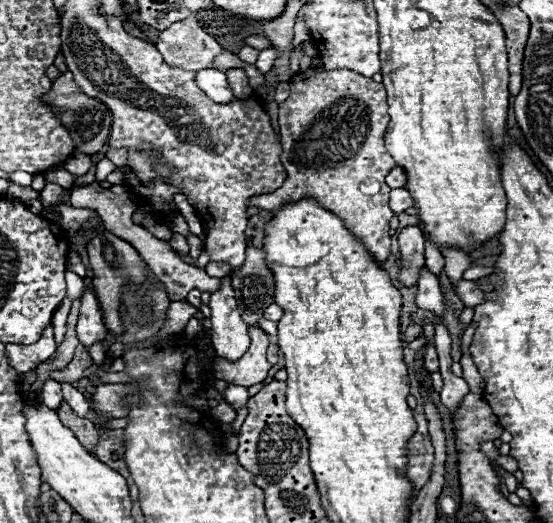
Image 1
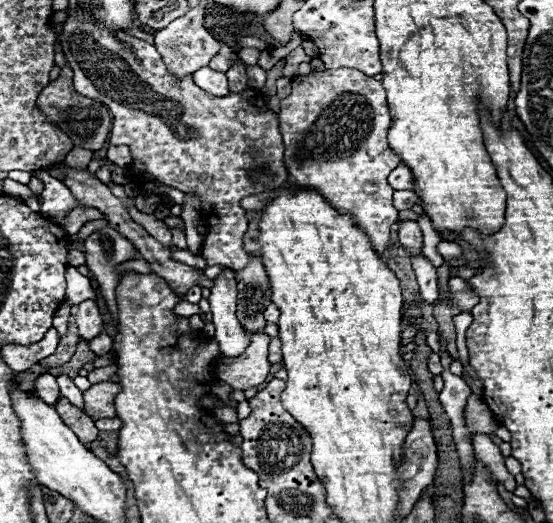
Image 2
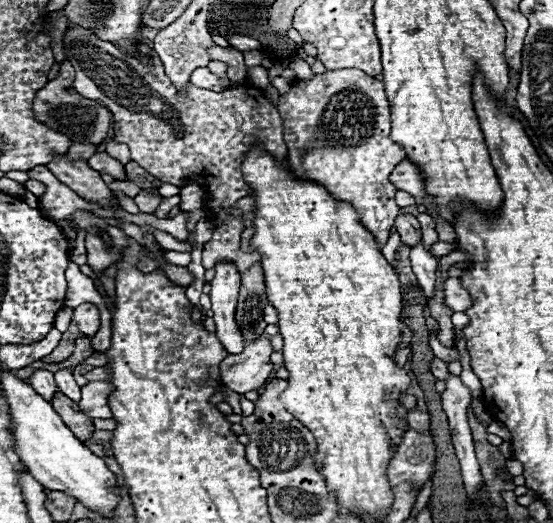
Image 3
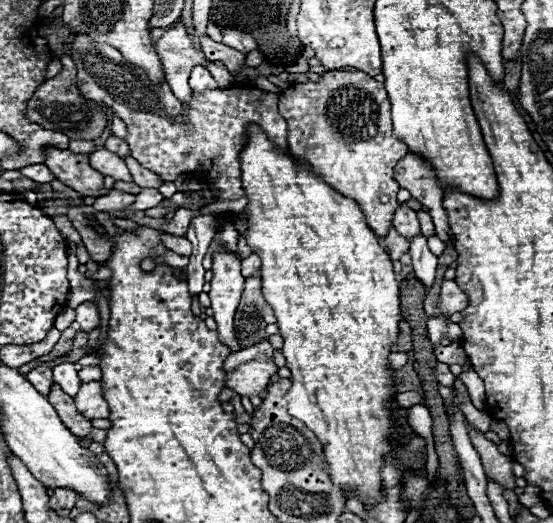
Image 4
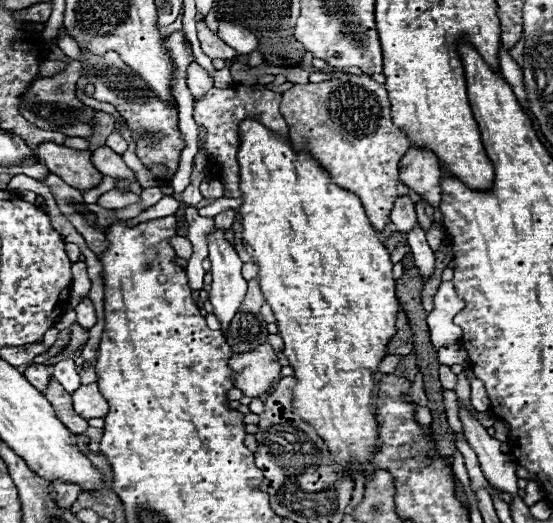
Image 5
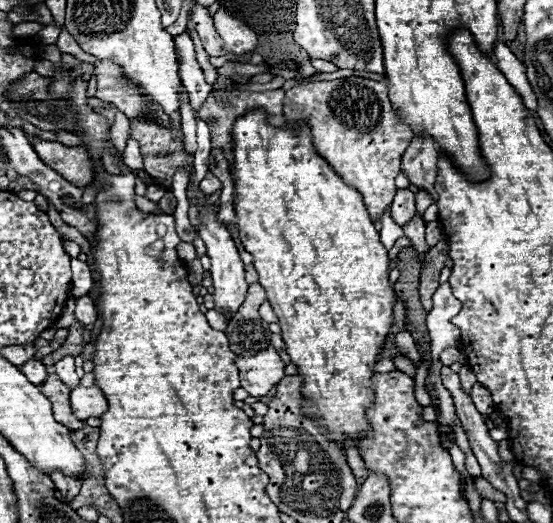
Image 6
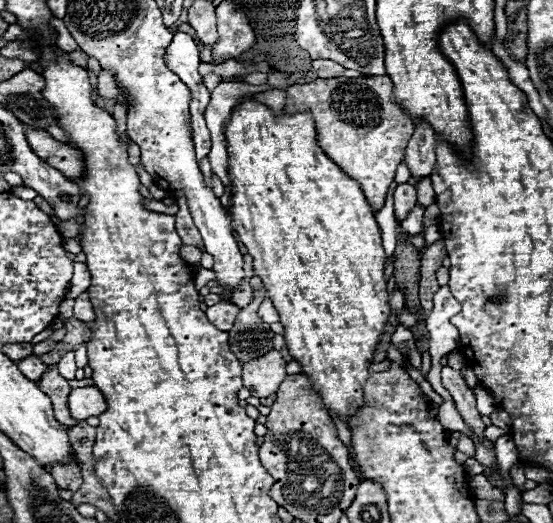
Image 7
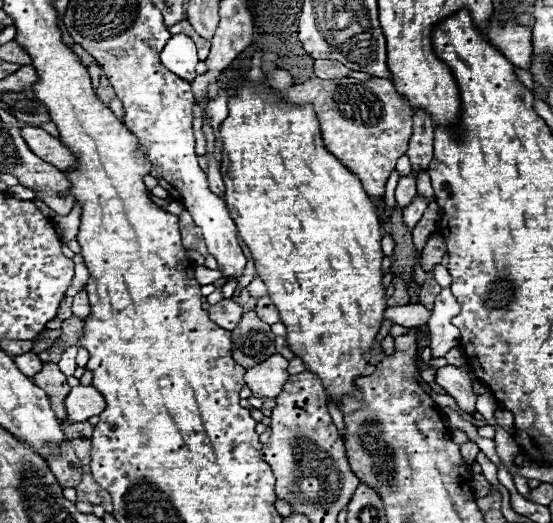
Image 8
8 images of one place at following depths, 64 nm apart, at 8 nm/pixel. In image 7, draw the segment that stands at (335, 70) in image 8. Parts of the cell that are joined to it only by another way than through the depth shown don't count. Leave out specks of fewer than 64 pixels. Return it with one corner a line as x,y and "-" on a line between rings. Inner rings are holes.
318,59
312,61
312,67
320,78
333,78
339,76
344,67
332,60
-
320,68
320,70
318,70

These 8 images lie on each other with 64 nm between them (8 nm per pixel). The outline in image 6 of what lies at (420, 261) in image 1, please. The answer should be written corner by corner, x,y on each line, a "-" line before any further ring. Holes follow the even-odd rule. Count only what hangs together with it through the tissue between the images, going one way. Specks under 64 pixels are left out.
398,190
396,198
394,198
392,206
390,206
390,214
392,214
392,218
394,218
394,222
398,226
406,226
416,214
414,194
410,190

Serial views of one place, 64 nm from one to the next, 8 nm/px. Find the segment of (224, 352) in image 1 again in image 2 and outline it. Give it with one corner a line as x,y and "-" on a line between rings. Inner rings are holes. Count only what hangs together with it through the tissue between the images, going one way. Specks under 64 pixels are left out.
226,268
214,280
208,302
212,308
212,324
216,328
214,340
220,346
220,354
226,358
240,356
248,348
250,338
236,318
236,280
232,270

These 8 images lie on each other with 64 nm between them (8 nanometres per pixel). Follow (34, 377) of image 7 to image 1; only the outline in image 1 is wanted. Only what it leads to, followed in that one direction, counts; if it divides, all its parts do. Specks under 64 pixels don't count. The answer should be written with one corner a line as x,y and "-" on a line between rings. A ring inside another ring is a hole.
46,380
44,388
42,388
42,404
48,406
50,410
58,410
60,404
64,402
62,398
62,386
56,380

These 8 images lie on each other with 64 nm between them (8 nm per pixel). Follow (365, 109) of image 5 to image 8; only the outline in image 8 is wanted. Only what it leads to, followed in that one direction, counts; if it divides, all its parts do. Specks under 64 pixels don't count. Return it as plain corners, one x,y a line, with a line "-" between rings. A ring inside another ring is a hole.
312,78
304,84
294,84
286,90
286,100
294,106
312,104
320,122
324,146
342,164
360,178
366,194
378,202
384,196
384,186
396,168
400,156
406,154
412,136
412,108
396,94
390,78

